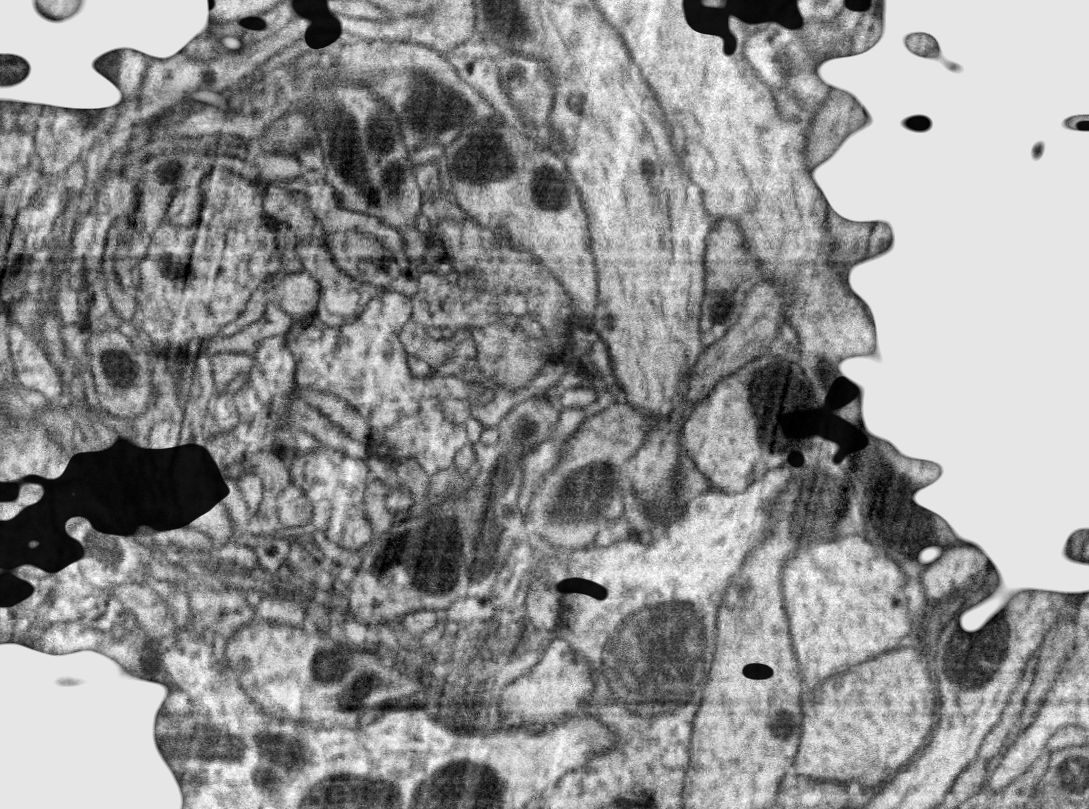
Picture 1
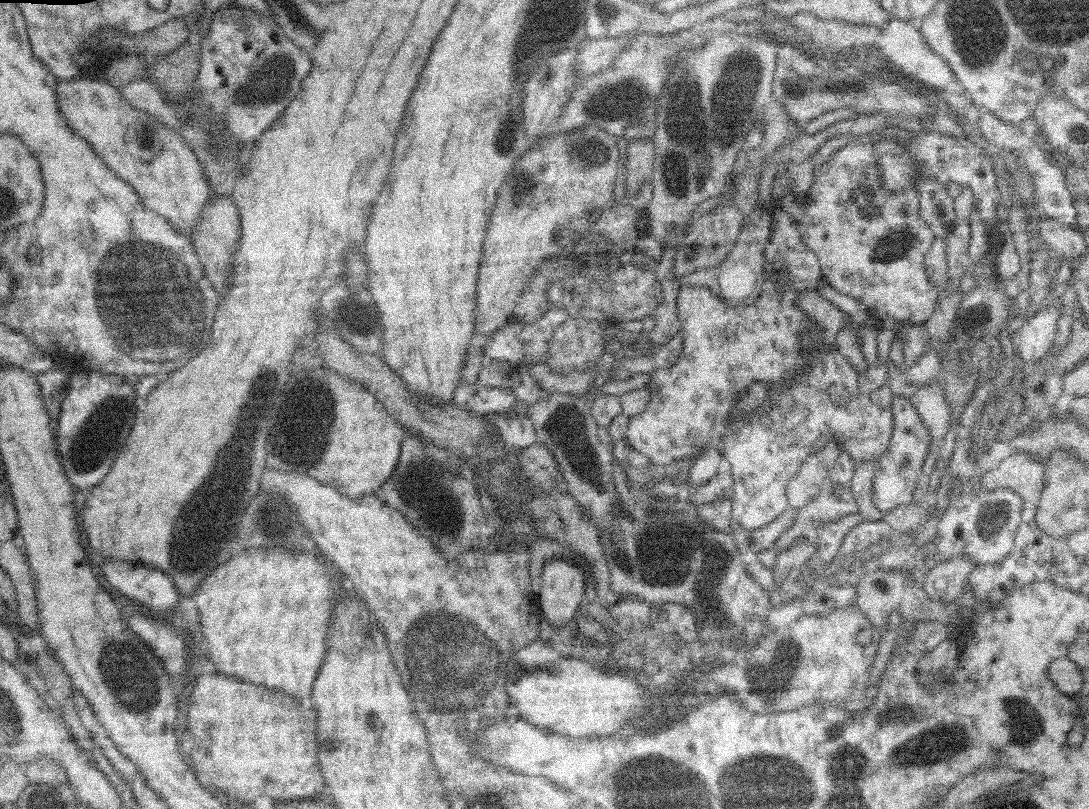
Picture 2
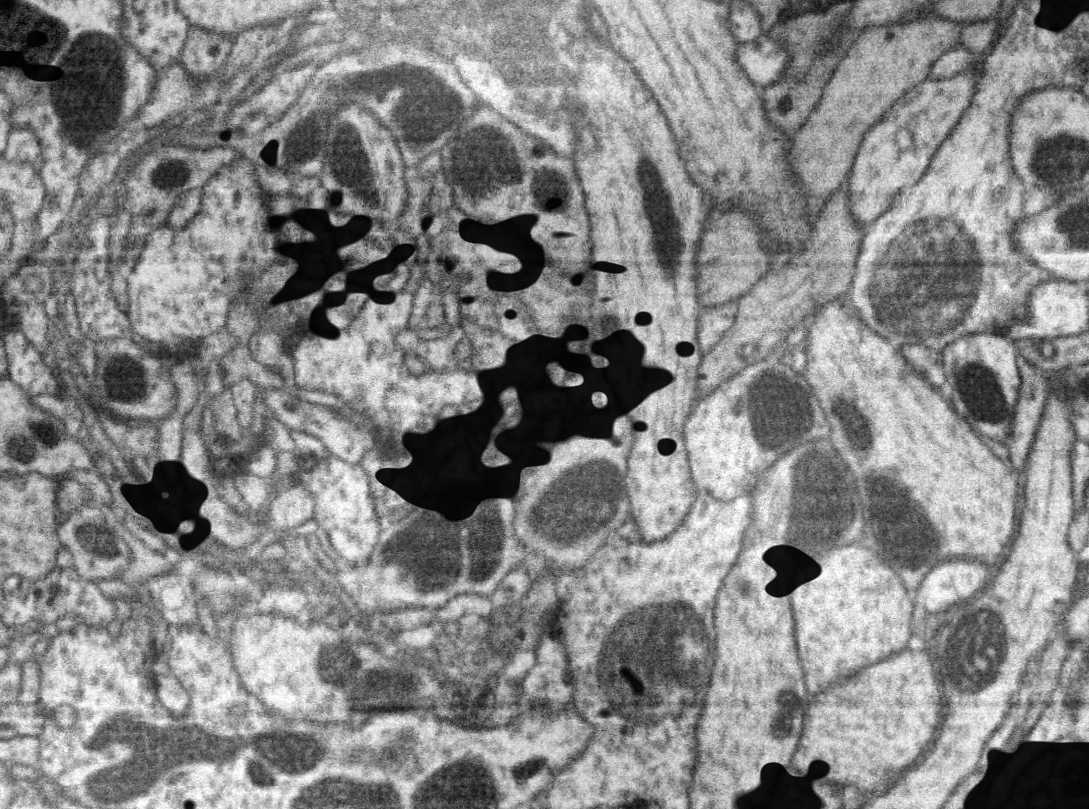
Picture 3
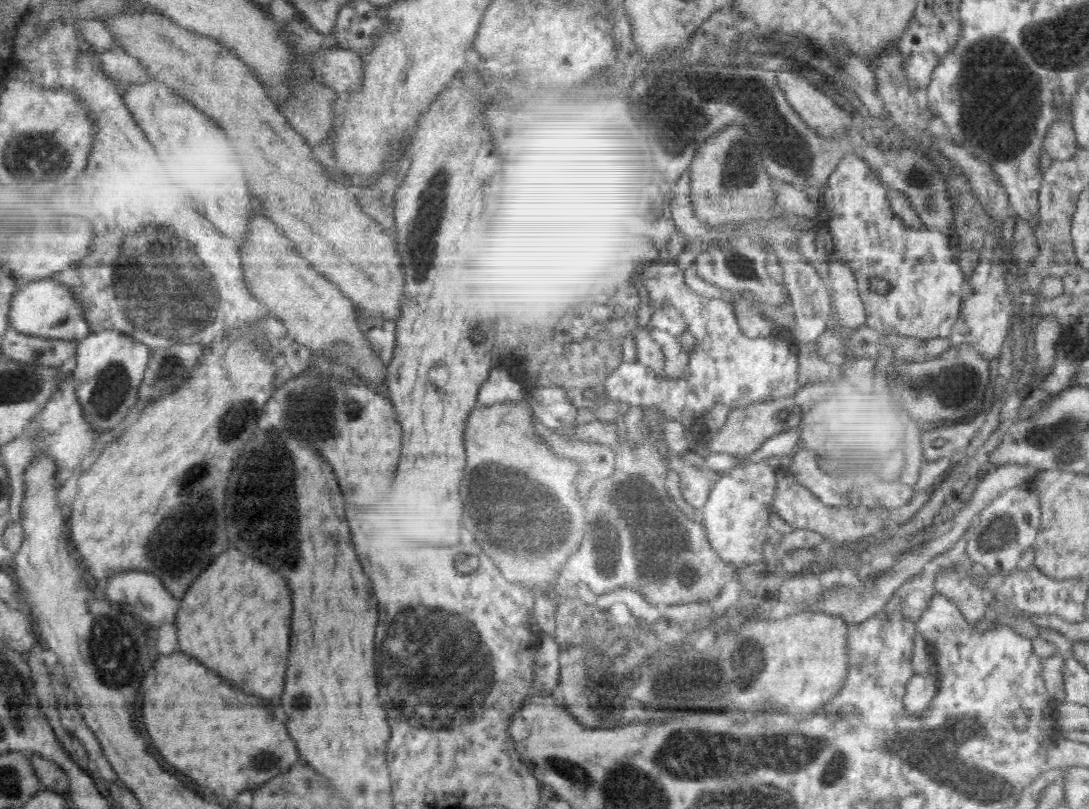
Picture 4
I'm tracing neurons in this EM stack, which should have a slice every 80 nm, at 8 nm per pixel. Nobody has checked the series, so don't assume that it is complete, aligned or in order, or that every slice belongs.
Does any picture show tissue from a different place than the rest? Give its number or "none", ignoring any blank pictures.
none

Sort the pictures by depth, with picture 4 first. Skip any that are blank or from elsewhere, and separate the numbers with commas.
4, 3, 1, 2

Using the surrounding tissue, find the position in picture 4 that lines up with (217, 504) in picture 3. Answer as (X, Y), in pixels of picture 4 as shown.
(871, 504)

